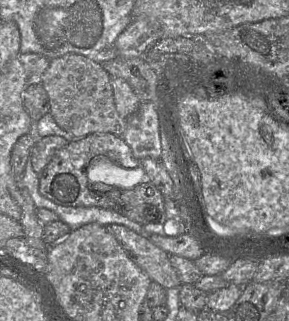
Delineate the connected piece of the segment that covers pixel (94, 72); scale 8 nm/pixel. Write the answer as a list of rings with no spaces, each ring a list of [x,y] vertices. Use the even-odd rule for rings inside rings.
[[[69,53],[50,60],[41,81],[49,98],[49,114],[61,129],[75,138],[94,133],[122,137],[126,120],[116,110],[110,79],[102,64],[80,54]]]

